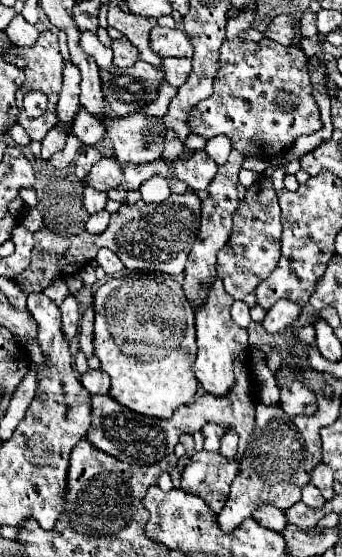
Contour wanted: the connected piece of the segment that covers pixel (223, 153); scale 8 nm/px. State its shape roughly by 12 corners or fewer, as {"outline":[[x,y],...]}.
{"outline":[[225,136],[207,140],[207,152],[217,164],[227,162],[231,144]]}

